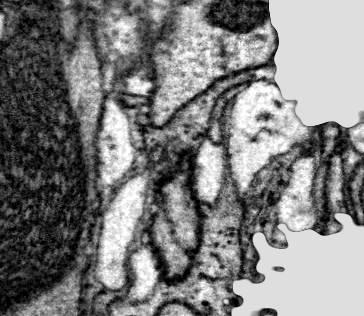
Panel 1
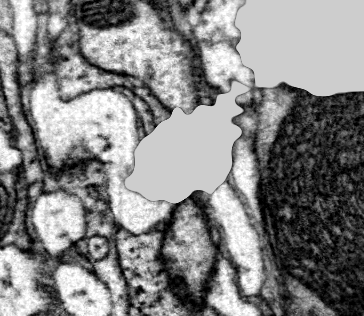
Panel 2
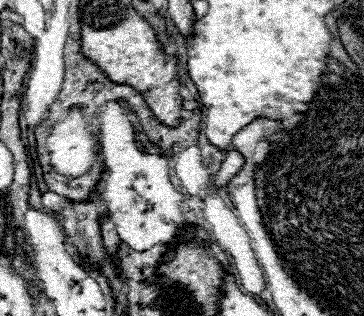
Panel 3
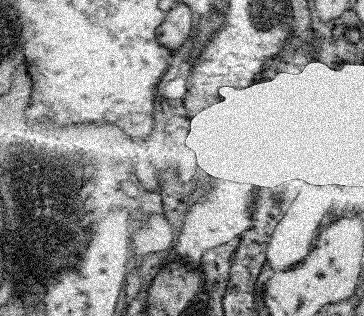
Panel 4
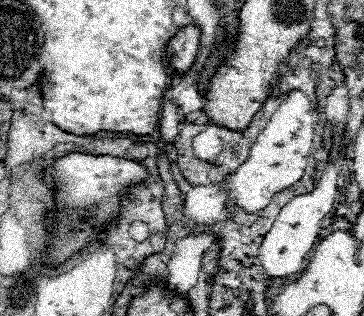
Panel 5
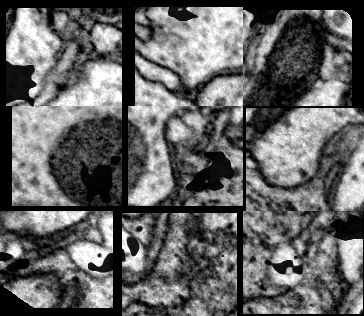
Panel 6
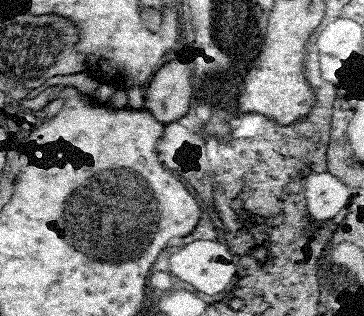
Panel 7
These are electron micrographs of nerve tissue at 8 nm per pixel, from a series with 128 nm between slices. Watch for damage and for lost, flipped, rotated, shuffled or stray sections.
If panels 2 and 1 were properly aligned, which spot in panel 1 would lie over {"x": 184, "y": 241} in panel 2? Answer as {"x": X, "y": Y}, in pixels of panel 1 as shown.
{"x": 179, "y": 241}

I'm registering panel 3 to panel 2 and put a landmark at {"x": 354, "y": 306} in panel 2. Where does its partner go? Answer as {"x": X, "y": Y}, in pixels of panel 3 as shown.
{"x": 355, "y": 308}

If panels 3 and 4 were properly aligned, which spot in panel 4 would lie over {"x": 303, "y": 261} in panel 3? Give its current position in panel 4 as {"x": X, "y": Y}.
{"x": 71, "y": 258}

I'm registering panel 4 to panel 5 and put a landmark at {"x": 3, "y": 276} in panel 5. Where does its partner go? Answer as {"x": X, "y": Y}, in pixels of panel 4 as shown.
{"x": 17, "y": 273}

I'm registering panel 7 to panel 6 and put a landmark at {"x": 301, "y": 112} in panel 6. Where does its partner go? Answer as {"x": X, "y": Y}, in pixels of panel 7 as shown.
{"x": 255, "y": 54}

